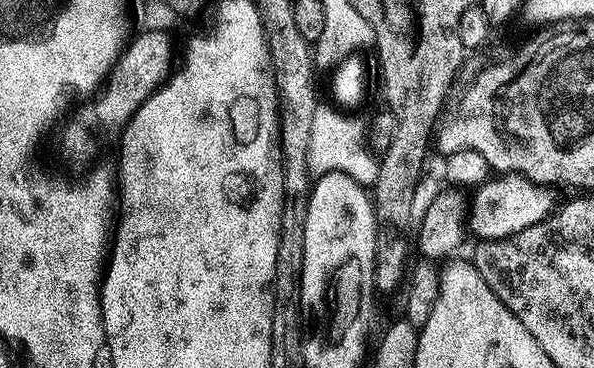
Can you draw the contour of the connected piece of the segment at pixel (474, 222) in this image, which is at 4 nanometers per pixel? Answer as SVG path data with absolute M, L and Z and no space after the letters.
M515 174L492 177L474 191L475 199L469 202L469 230L476 234L477 239L492 242L498 238L508 238L552 213L552 194L546 187L536 186Z

